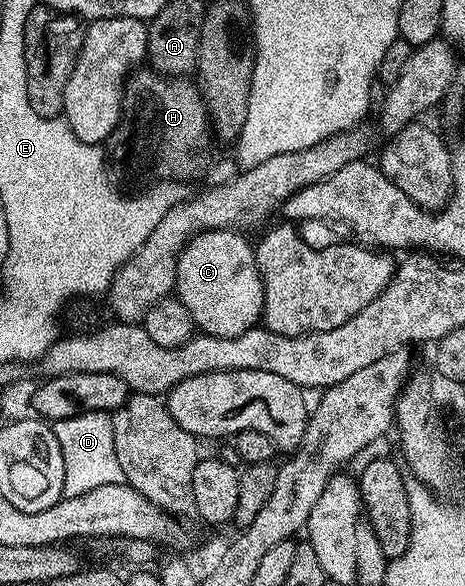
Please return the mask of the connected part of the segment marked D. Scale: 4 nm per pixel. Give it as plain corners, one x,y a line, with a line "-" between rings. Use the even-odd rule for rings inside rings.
82,413
73,419
54,422
57,443
61,443
61,455
65,459
65,483
63,496
85,495
97,487
124,484
120,461
113,443
112,418
105,413

